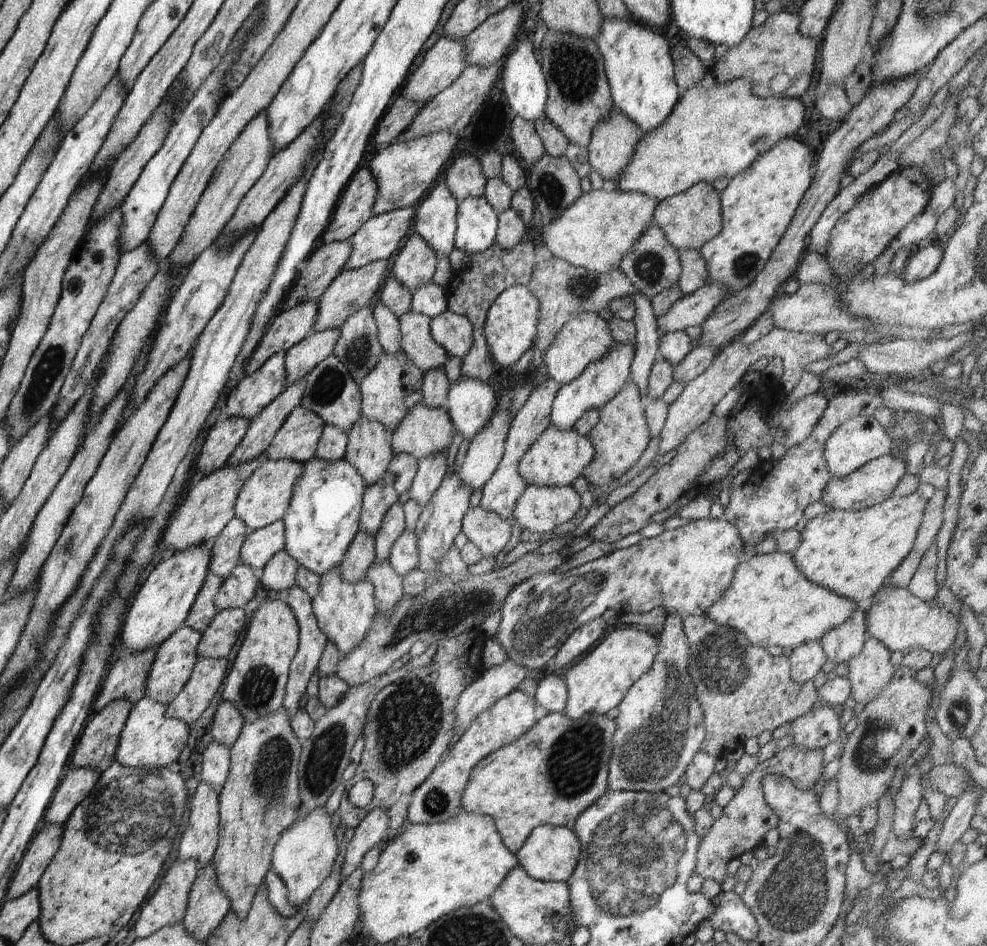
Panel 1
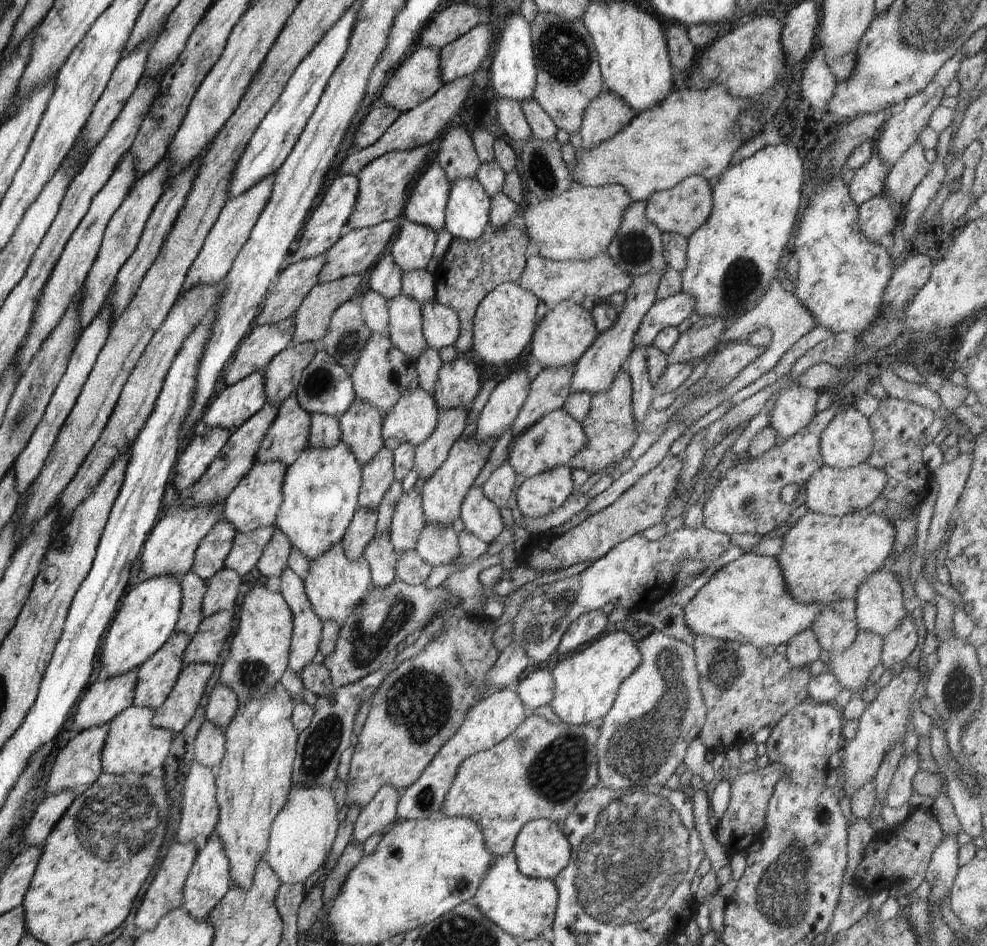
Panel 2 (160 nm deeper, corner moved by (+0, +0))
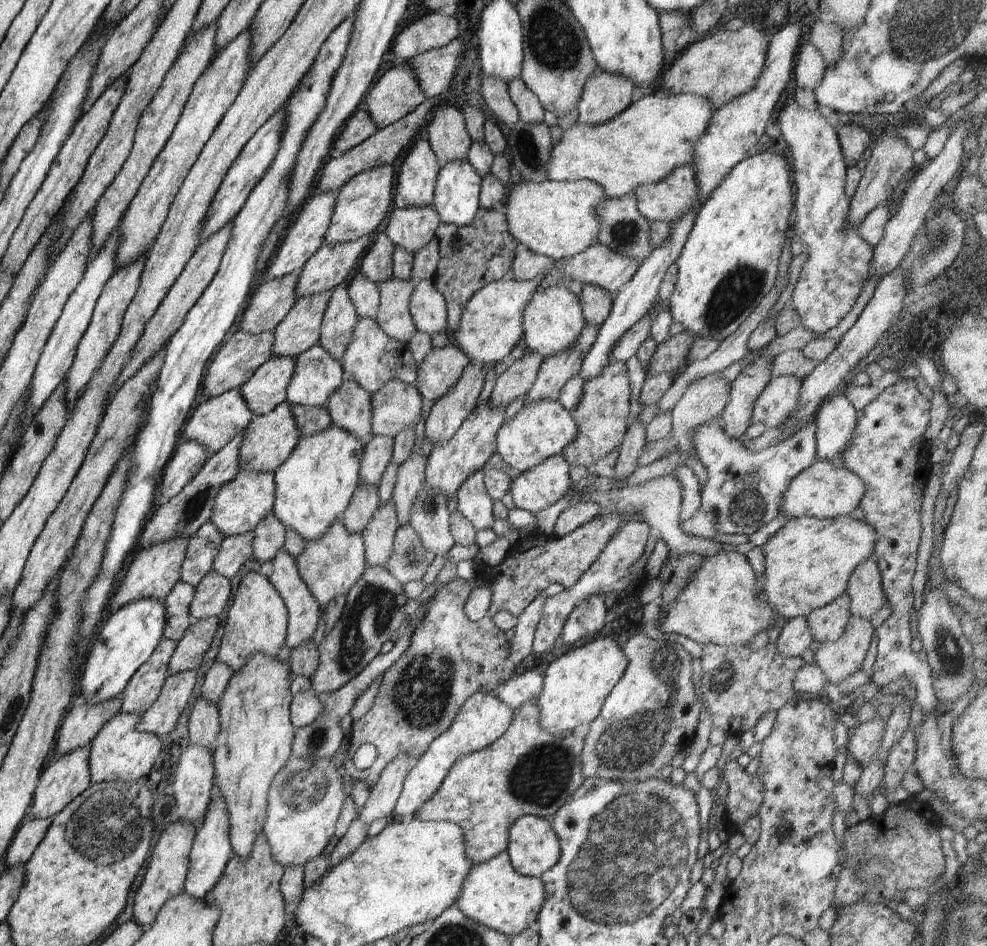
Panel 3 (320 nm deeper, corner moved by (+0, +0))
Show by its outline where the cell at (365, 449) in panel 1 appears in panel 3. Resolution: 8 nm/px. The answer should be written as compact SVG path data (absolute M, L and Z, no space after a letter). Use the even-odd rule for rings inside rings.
M346 375L341 387L329 396L325 408L332 423L356 436L362 444L374 436L371 433L371 396Z

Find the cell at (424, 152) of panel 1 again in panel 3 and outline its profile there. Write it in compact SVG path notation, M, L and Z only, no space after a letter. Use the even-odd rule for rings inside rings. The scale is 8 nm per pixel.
M391 164L361 172L347 181L338 190L323 245L332 246L347 243L376 233L375 230L380 226L380 222L384 220L390 204L393 204L394 185L395 178Z

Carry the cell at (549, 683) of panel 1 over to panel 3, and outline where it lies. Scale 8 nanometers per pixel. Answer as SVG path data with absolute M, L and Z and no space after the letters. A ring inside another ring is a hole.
M533 671L513 674L505 683L499 684L490 694L498 697L511 709L521 707L525 702L537 702L543 687L543 676Z

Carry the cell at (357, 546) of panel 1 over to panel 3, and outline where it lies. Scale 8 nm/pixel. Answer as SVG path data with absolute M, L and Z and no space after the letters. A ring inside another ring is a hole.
M359 484L340 519L348 532L361 533L380 504L377 487Z

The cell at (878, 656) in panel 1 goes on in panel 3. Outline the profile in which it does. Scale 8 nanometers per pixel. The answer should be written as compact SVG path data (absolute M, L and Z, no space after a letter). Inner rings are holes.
M851 614L840 638L820 643L815 653L815 663L830 683L837 685L861 670L873 632L870 621Z

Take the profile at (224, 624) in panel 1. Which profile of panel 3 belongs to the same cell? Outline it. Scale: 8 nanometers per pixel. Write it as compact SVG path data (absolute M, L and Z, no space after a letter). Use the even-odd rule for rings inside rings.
M218 617L196 620L184 631L170 658L167 668L169 676L194 671L200 666L204 654L213 642L218 622Z

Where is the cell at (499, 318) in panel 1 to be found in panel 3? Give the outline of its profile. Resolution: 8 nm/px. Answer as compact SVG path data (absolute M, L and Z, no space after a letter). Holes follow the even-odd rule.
M512 277L485 284L466 302L454 333L459 349L473 363L494 366L510 354L514 346L523 344L523 310L536 292L540 281L519 281Z

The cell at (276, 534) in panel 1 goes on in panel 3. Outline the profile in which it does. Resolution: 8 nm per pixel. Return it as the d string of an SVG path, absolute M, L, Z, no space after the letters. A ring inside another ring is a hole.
M253 532L224 538L212 563L212 571L225 576L229 581L234 578L240 566L253 556L253 540Z

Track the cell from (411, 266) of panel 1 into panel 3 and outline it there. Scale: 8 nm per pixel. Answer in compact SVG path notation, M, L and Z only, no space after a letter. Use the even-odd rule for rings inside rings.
M432 205L410 208L394 207L385 233L394 246L405 248L414 254L435 237L435 230L440 225L440 215Z

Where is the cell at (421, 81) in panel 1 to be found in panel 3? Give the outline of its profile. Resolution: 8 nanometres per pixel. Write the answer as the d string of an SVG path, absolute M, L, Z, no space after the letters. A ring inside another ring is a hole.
M406 62L386 71L370 88L366 112L378 129L402 120L426 100L413 74Z

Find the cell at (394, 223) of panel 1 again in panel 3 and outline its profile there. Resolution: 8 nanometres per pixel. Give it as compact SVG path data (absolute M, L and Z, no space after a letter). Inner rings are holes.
M376 233L337 245L322 245L301 268L295 298L318 295L347 284L352 268L373 243Z

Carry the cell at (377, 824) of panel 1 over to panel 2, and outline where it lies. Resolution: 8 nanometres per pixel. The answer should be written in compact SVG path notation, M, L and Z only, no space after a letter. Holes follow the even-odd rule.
M384 785L376 792L374 798L363 806L354 824L353 838L355 843L364 844L375 832L384 832L398 820L397 801L400 790L394 785Z

